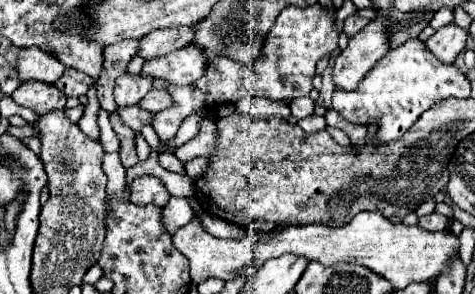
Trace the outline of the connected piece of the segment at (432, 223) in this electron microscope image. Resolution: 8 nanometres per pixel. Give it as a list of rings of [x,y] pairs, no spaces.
[[[431,213],[431,215],[419,219],[419,227],[425,231],[445,231],[449,227],[449,219],[445,215]]]

